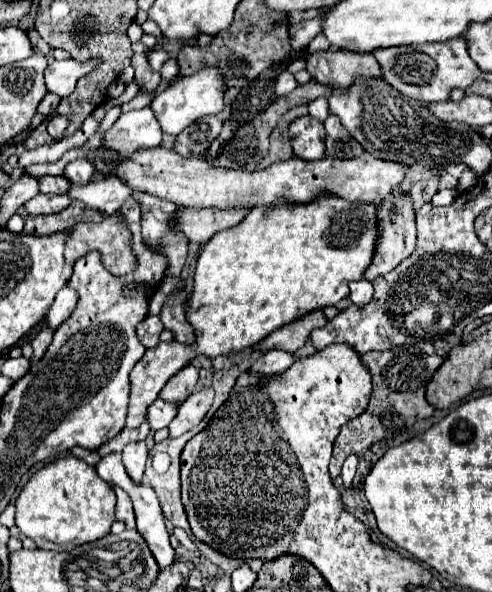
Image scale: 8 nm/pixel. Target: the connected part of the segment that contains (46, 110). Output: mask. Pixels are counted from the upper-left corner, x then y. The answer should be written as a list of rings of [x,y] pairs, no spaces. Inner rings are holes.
[[[48,93],[48,95],[42,99],[42,103],[38,105],[38,113],[42,113],[44,117],[48,117],[48,115],[56,109],[58,103],[60,103],[60,97],[56,97],[56,93]]]

